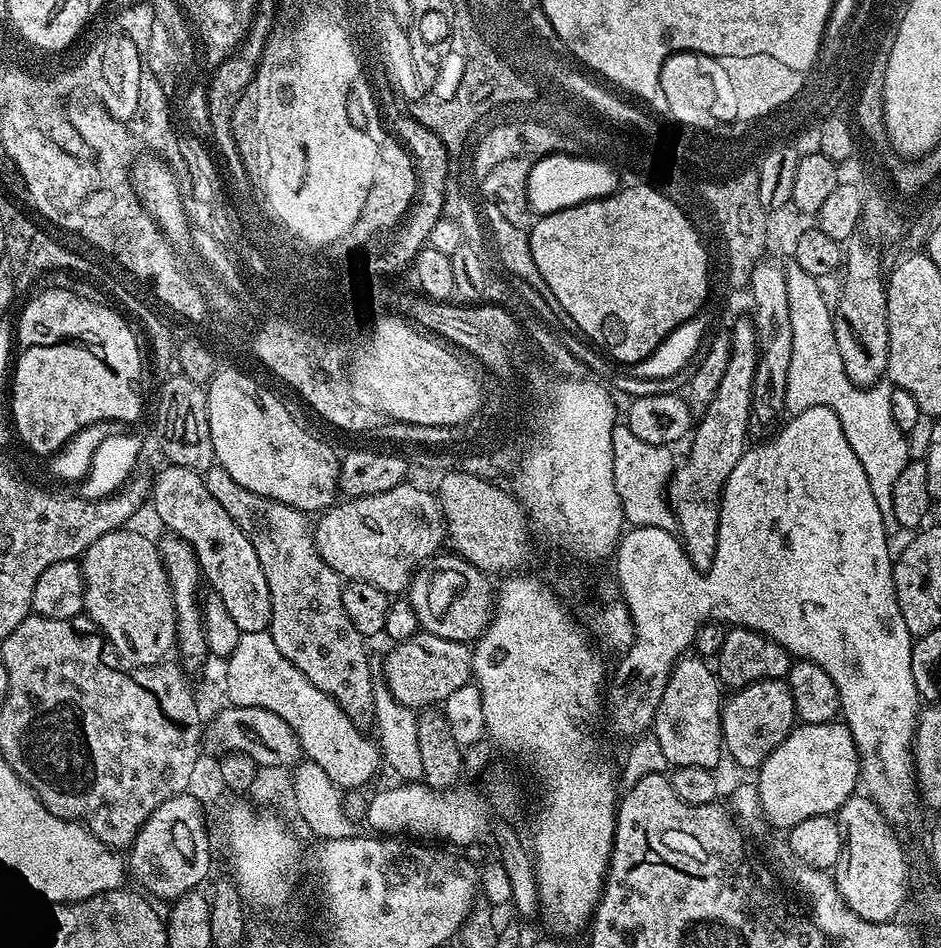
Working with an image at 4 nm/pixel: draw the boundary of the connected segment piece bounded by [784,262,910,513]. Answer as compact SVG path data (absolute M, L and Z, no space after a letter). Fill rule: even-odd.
M795 262L784 268L786 298L790 298L790 330L794 330L794 350L790 354L790 368L786 382L785 406L789 413L805 412L807 408L822 408L838 414L850 450L858 454L862 470L870 482L870 494L878 502L878 510L887 513L892 507L892 487L907 466L909 437L894 422L890 414L890 394L893 385L881 382L871 388L860 388L846 374L838 342L834 338L834 315L830 304L824 301L821 281L806 273Z

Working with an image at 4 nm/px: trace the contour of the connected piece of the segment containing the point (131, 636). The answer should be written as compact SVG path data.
M127 527L117 532L102 534L84 551L82 571L84 574L84 612L100 627L112 649L130 664L158 664L168 651L176 648L176 611L172 587L160 557L157 541L140 532L128 532Z

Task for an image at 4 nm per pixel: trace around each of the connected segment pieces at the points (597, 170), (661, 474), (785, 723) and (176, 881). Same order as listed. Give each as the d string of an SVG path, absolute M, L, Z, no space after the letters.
M553 153L551 156L539 157L531 168L530 180L527 182L527 194L535 213L548 215L584 201L597 200L599 197L611 196L620 186L617 172L608 164L609 161L581 156L571 153Z
M620 422L612 429L610 441L610 484L622 502L625 521L638 528L657 528L665 534L676 532L676 515L668 505L668 481L674 471L673 449L666 445L651 445L641 439L628 428L627 423Z
M759 680L753 684L747 684L742 690L731 693L732 700L725 699L720 710L720 734L722 748L725 753L732 755L736 764L744 768L756 770L766 757L792 732L797 723L793 698L784 680Z
M186 791L180 796L166 798L166 802L162 802L162 806L158 806L158 810L146 818L142 830L138 830L132 847L126 852L126 868L131 879L133 876L141 884L139 887L157 901L171 902L188 892L197 891L212 868L212 840L208 837L208 820L204 817L204 808L199 798L192 795L191 791Z

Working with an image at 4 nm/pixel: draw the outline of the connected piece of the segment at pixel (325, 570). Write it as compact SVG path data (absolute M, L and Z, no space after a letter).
M218 463L212 465L207 472L203 473L204 485L214 498L234 518L234 522L250 538L250 546L254 546L254 554L258 554L258 562L262 566L262 574L266 574L266 586L270 590L270 606L272 607L272 620L268 623L267 631L274 638L274 646L282 650L284 657L318 690L322 690L348 717L356 723L356 727L364 730L373 723L374 694L377 683L372 682L372 668L368 665L368 648L366 637L356 629L354 622L350 622L350 614L346 614L346 606L342 606L342 594L344 584L342 578L318 554L316 549L316 537L314 524L309 513L300 508L290 506L286 502L280 502L274 498L266 498L262 494L254 494L254 490L246 490L246 486L240 486L226 474L226 470Z

